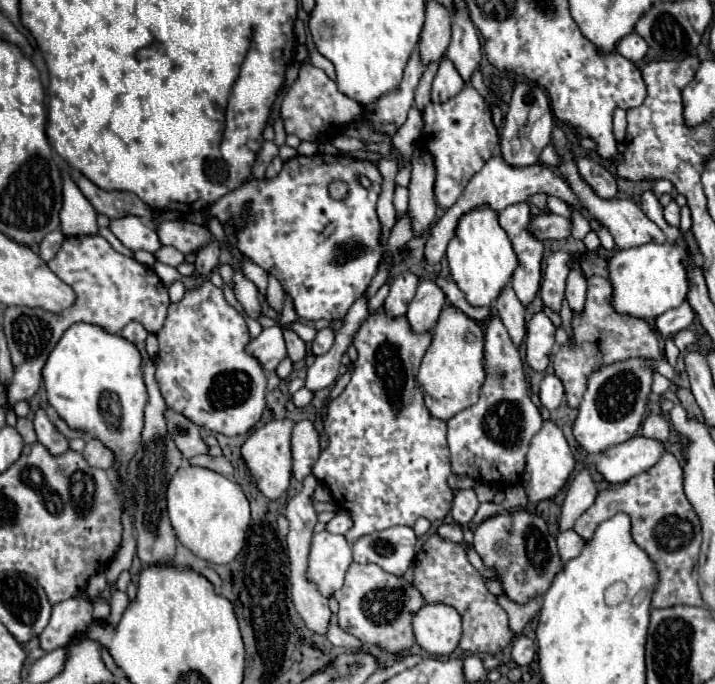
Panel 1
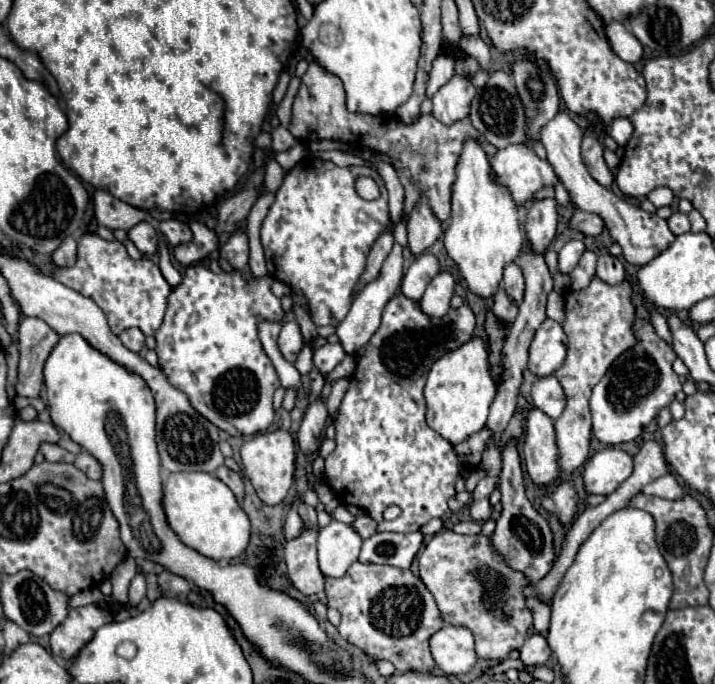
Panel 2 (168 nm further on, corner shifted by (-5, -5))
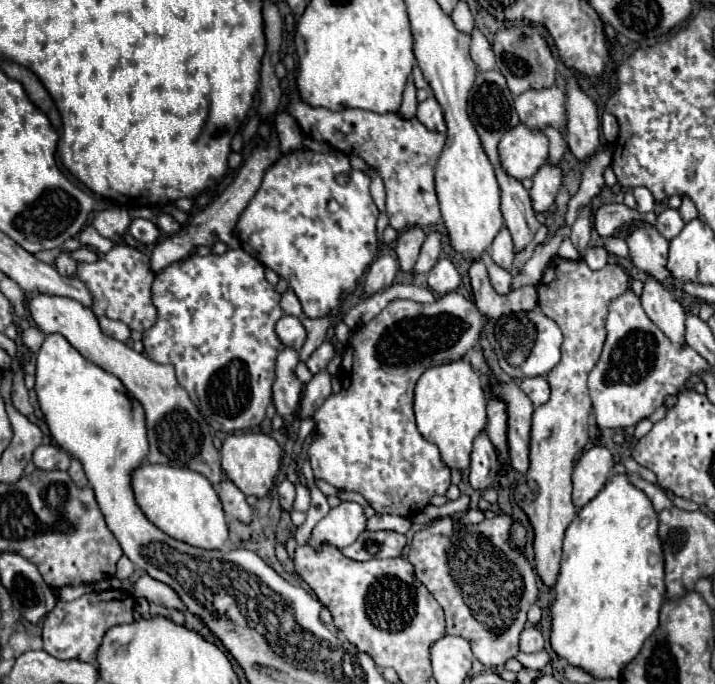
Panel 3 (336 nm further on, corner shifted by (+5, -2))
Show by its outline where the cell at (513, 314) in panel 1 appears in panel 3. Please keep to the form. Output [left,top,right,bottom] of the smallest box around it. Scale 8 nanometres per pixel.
[487,227,515,269]

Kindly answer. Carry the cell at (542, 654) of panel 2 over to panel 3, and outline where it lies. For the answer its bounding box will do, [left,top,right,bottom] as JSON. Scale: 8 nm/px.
[519,625,545,653]

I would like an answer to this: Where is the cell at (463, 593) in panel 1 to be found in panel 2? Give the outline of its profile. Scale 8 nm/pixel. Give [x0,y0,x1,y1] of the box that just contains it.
[419,530,531,662]

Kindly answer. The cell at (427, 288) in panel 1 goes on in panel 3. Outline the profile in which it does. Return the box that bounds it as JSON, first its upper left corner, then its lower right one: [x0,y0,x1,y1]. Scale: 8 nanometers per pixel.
[427,257,461,295]

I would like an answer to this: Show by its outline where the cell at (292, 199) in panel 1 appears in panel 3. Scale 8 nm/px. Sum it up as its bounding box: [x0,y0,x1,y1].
[235,149,379,319]

